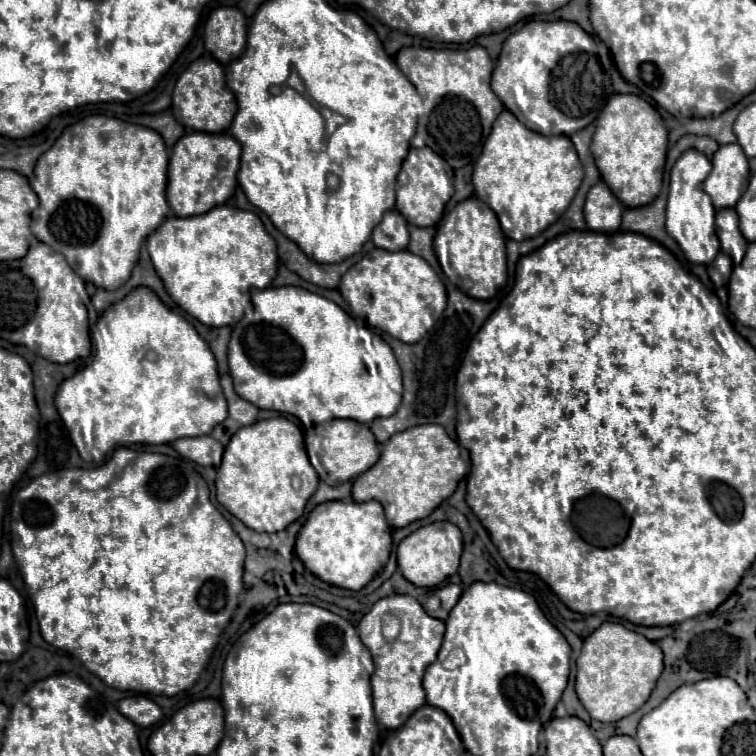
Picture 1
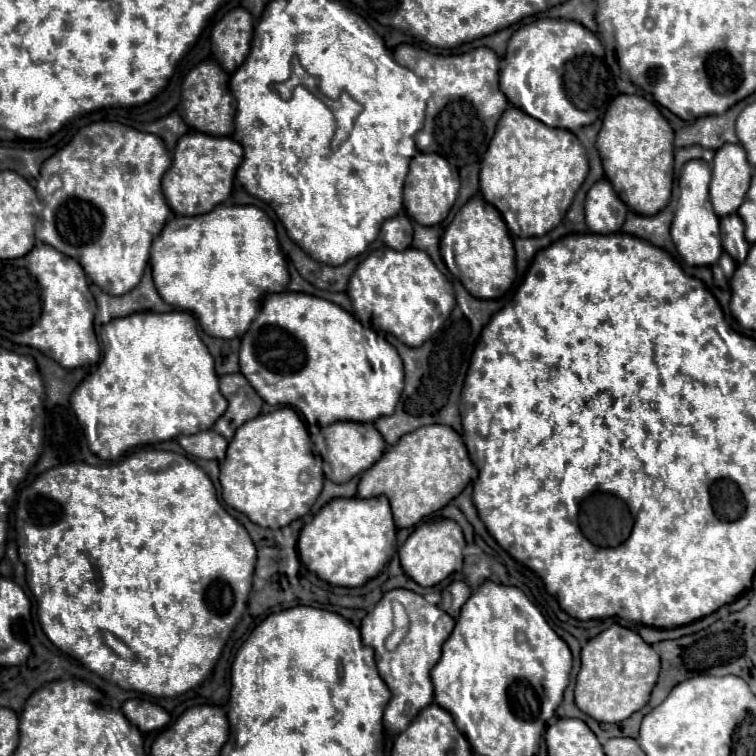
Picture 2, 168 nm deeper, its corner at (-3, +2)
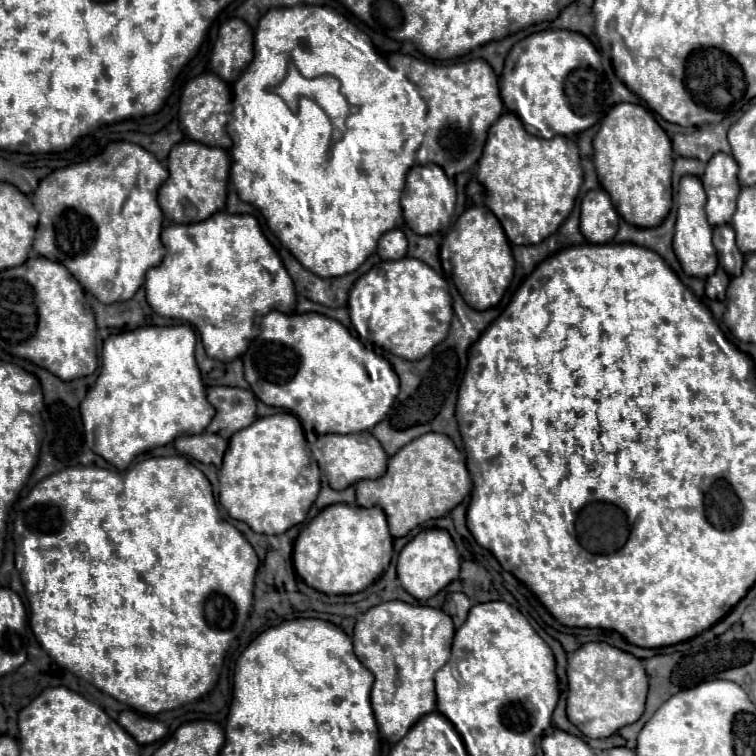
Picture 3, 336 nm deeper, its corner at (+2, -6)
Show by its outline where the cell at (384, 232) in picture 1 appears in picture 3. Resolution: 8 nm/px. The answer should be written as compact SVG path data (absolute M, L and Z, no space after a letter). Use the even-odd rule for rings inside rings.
M391 229L379 239L377 253L381 259L401 259L407 253L407 239L401 229Z

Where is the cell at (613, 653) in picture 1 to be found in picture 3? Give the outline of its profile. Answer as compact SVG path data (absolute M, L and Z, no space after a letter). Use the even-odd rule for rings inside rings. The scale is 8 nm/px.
M595 641L579 647L569 655L567 665L569 677L569 699L567 715L573 725L581 729L587 737L611 737L625 725L635 723L643 709L647 697L647 673L643 661L635 655L617 649L609 643Z

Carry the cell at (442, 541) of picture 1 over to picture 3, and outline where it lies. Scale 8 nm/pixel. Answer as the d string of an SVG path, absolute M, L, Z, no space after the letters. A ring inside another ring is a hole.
M423 529L415 539L411 539L397 557L397 577L403 589L419 601L431 599L445 585L449 585L459 575L461 557L455 549L451 535L445 529Z

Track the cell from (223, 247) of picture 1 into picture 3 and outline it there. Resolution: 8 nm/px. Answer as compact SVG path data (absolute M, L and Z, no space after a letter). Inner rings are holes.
M217 211L213 217L193 225L169 225L163 229L161 241L167 249L167 255L157 267L147 271L147 301L155 313L193 325L199 331L209 357L233 361L235 357L243 355L253 333L253 319L257 315L263 315L271 309L293 313L293 281L253 215L231 215L227 211Z

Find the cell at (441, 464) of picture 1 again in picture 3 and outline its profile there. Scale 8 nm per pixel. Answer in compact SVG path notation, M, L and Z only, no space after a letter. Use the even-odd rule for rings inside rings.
M425 433L389 457L387 471L379 479L357 483L357 503L361 507L381 507L387 515L393 537L405 537L417 525L447 515L472 491L465 455L443 433Z

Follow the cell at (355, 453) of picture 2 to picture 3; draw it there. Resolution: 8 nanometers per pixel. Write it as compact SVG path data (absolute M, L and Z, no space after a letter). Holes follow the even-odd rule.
M369 431L348 435L319 435L311 450L321 470L322 484L329 485L337 491L345 489L345 487L349 487L361 479L377 479L385 473L387 453L383 451L381 443Z

